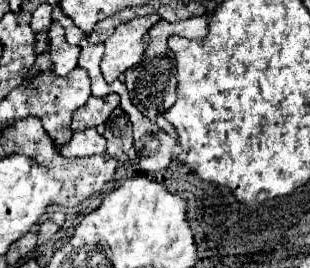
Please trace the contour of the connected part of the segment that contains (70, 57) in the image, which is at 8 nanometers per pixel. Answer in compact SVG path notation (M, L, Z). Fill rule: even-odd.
M52 22L48 38L50 38L50 58L54 62L54 72L58 76L66 76L70 70L76 68L80 46L70 46L66 42L64 28L60 22Z

